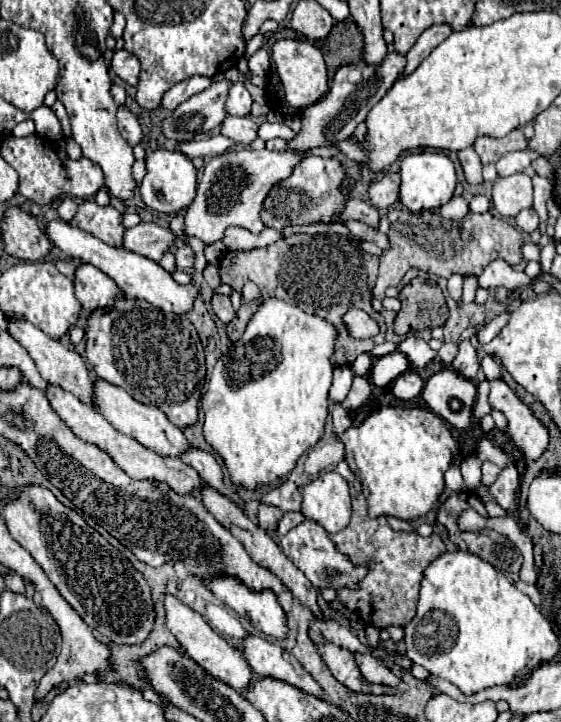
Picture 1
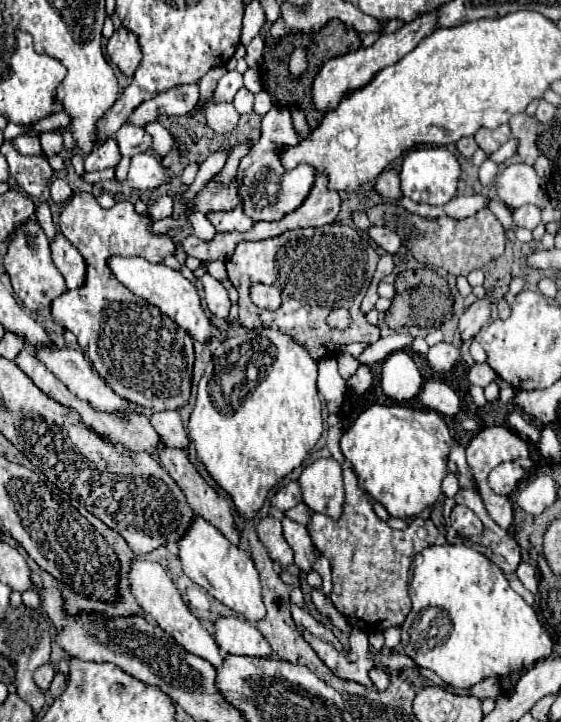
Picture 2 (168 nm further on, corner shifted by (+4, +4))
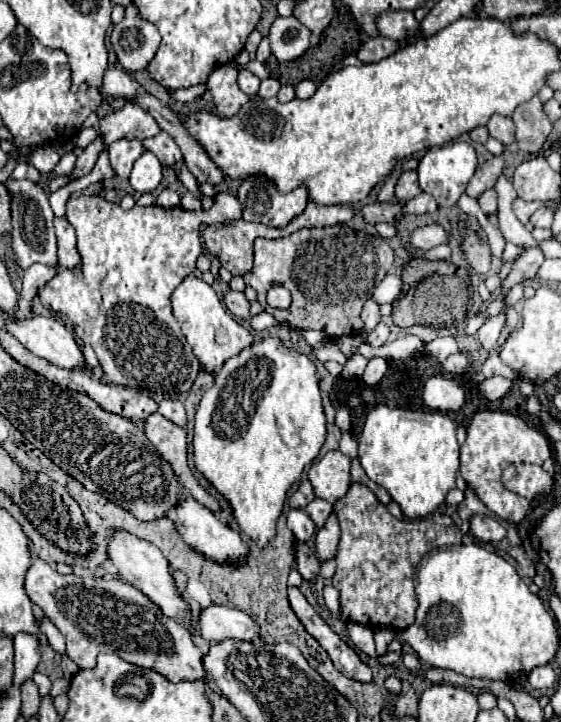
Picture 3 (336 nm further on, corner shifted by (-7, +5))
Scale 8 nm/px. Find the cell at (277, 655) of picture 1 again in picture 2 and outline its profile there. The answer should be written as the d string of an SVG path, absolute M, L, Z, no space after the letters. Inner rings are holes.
M220 617L212 621L212 635L220 653L236 653L248 657L268 657L272 649L260 631L240 617Z

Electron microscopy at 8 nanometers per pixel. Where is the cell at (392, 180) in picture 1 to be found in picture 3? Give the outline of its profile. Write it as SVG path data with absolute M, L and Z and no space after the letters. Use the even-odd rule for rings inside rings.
M415 170L403 172L403 174L399 176L397 186L395 186L395 194L397 194L399 202L405 204L407 200L415 198L419 192L421 192L421 188L419 188L419 182L417 182L417 172L415 172Z

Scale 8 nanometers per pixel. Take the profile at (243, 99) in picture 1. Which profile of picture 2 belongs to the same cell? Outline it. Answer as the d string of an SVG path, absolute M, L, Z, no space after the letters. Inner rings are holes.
M240 89L236 93L236 99L234 99L234 107L236 111L242 115L242 113L252 113L252 105L254 105L254 95L248 91L248 89Z

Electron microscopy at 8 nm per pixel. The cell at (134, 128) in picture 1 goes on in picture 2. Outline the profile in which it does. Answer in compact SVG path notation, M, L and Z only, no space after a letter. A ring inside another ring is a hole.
M124 123L120 127L120 131L116 131L116 141L118 141L120 153L124 157L144 153L144 151L148 151L152 147L152 137L144 129L132 127L130 123Z

